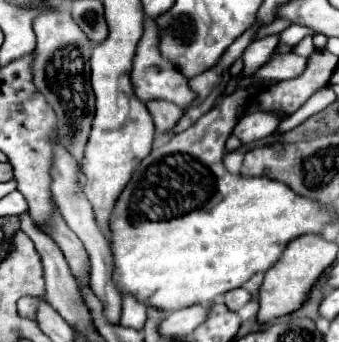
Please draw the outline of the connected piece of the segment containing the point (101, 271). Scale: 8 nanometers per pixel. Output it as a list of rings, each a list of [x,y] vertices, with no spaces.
[[[54,145],[54,165],[50,169],[50,177],[52,177],[52,197],[54,197],[62,217],[66,219],[68,227],[78,235],[78,239],[84,243],[84,247],[86,247],[86,251],[90,255],[90,265],[92,265],[90,285],[92,285],[92,291],[102,301],[102,305],[106,305],[106,321],[116,325],[120,321],[120,315],[122,315],[122,295],[114,287],[114,281],[112,281],[112,253],[110,253],[110,245],[108,245],[108,239],[106,239],[102,227],[98,225],[98,221],[94,217],[90,201],[86,201],[82,197],[82,193],[80,193],[78,175],[76,175],[76,163],[70,157],[70,153],[64,147],[60,147],[60,145]]]

